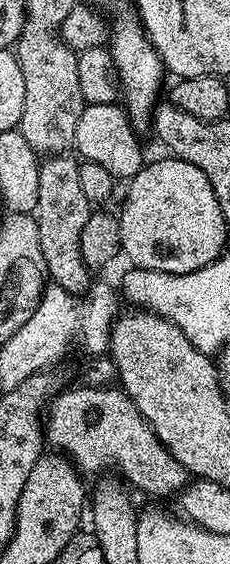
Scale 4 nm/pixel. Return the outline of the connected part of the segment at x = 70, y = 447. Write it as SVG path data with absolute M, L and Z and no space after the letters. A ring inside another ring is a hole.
M78 386L70 392L60 392L52 397L47 408L47 419L43 424L45 439L57 447L54 449L64 453L82 473L105 474L108 468L118 468L126 481L129 479L139 491L150 492L153 496L169 496L172 492L174 495L186 487L184 466L175 462L143 414L139 414L135 402L131 402L129 395L120 387Z

